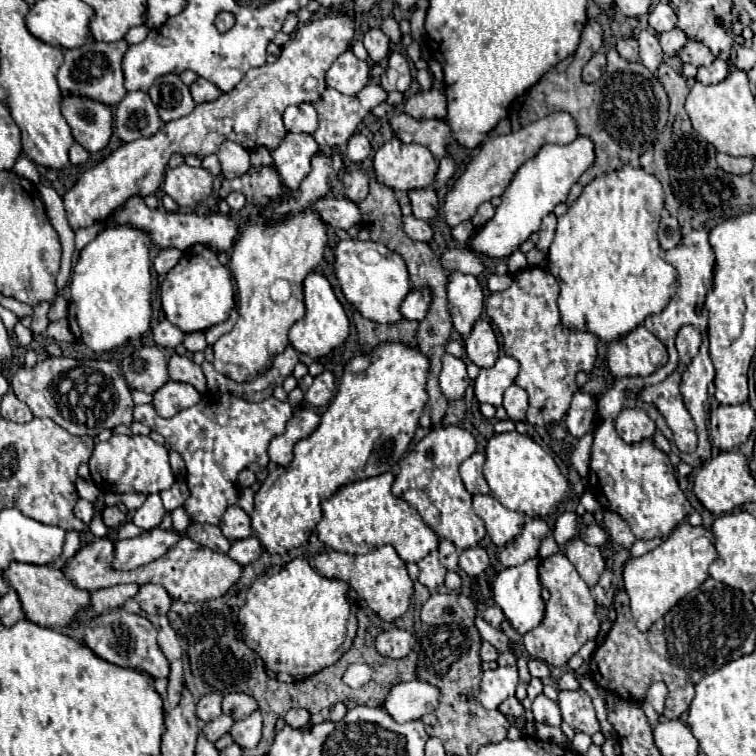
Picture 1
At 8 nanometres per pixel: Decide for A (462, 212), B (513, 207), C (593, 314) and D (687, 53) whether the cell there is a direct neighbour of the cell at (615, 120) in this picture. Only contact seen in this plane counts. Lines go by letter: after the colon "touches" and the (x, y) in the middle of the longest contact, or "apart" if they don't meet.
A: touches (550, 114)
B: touches (594, 154)
C: touches (612, 169)
D: apart

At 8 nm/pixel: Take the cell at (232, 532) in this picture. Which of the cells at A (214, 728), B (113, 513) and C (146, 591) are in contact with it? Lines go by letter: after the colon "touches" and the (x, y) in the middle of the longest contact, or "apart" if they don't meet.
A: apart
B: apart
C: apart

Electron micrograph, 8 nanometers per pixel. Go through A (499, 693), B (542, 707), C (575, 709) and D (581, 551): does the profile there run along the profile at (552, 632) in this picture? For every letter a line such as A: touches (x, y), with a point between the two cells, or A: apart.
A: apart
B: apart
C: apart
D: touches (575, 568)

